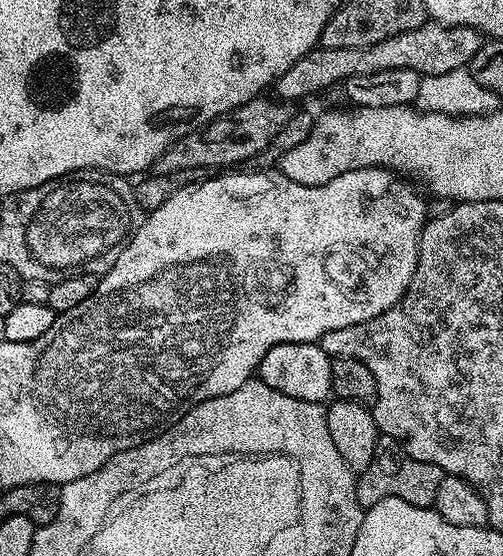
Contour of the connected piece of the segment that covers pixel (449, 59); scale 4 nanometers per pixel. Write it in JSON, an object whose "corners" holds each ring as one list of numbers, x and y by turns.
{"corners":[[426,22,423,26,415,26,415,30,403,30,403,34,395,34,395,38,383,38,383,42,375,42,375,46,318,46,299,58,299,62,295,62,295,66,291,66,287,74,278,78,275,96,282,102,305,100,316,92,325,92,328,88,335,87,336,84,338,87,347,78,356,78,359,74,375,74,379,70,415,70,424,78,447,74,460,68,468,69,471,58,479,54,482,43,481,33,474,28]]}

